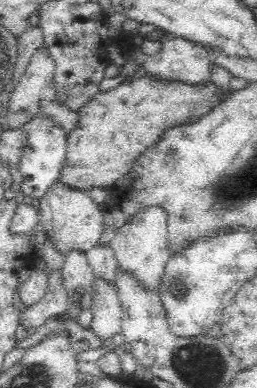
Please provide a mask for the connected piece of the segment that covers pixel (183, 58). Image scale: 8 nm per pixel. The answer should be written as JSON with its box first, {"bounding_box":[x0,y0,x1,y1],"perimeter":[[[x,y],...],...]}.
{"bounding_box":[143,33,214,85],"perimeter":[[[164,33],[160,43],[160,51],[144,61],[143,69],[148,75],[191,85],[211,82],[214,63],[200,42]]]}

